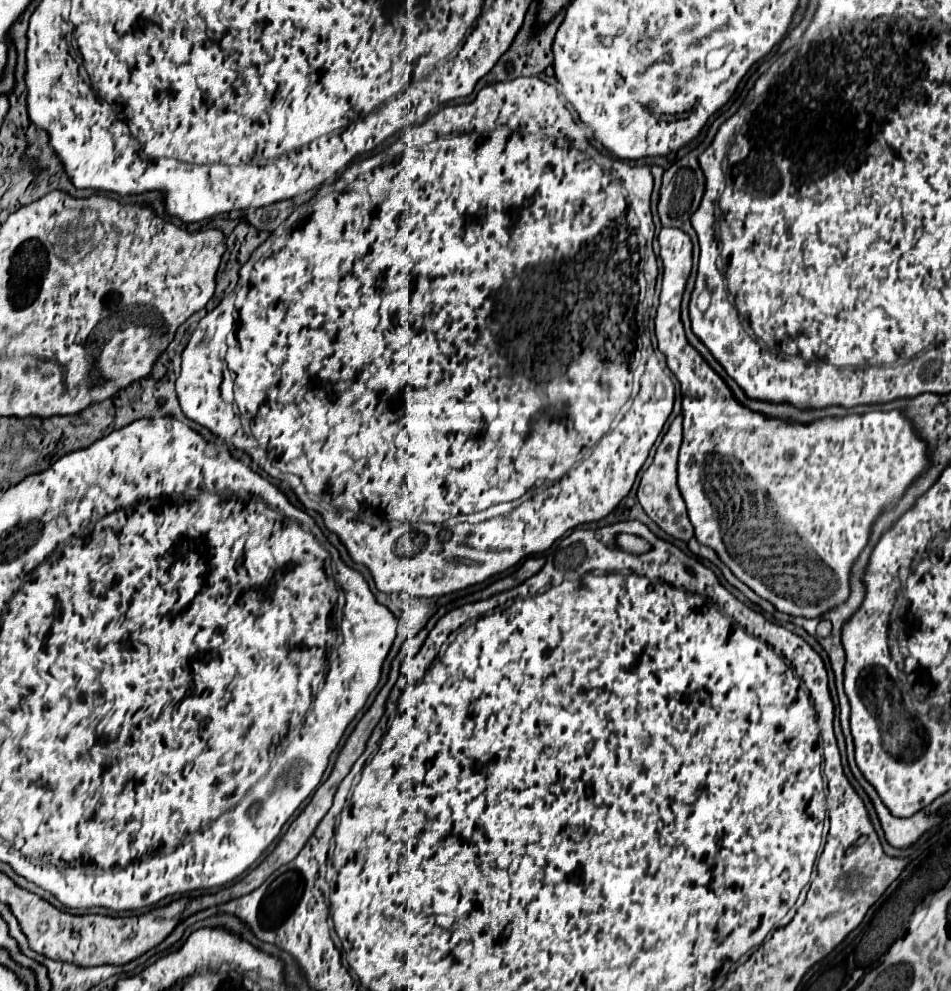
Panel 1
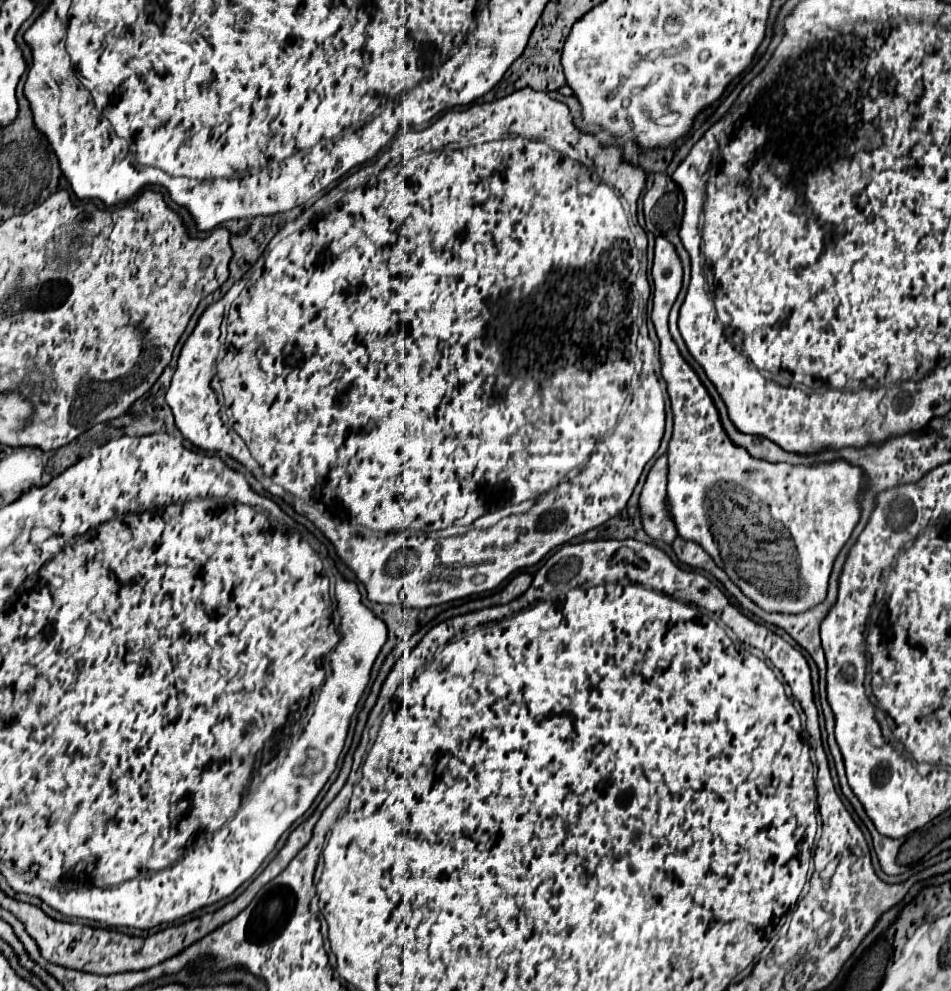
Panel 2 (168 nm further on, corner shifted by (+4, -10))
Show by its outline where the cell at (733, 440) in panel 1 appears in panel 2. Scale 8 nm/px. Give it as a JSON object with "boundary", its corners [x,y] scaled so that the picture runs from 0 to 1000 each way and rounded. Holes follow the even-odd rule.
{"boundary":[[[692,238],[689,241],[688,249],[688,261],[685,272],[685,277],[688,283],[688,295],[687,295],[687,311],[685,316],[685,323],[688,325],[688,331],[690,331],[690,337],[694,341],[694,363],[696,363],[696,379],[698,383],[702,385],[702,400],[705,400],[705,406],[707,406],[707,418],[709,418],[709,436],[707,436],[707,444],[702,448],[702,503],[707,507],[707,521],[709,521],[709,529],[711,529],[711,535],[713,535],[713,541],[717,541],[719,545],[728,545],[732,549],[736,549],[747,561],[749,565],[761,573],[761,577],[768,581],[768,585],[778,591],[778,595],[789,603],[793,605],[801,616],[805,618],[826,618],[826,620],[839,620],[839,618],[845,618],[850,616],[852,612],[858,612],[862,609],[866,603],[869,603],[869,591],[871,591],[871,583],[873,583],[873,577],[875,577],[875,569],[881,561],[881,557],[885,555],[885,551],[890,549],[890,545],[894,543],[902,523],[904,523],[904,501],[906,498],[904,490],[909,486],[909,478],[904,476],[902,470],[896,470],[887,464],[877,464],[873,468],[860,468],[860,470],[829,470],[829,468],[810,468],[801,462],[791,462],[782,452],[776,452],[772,450],[763,436],[759,434],[759,428],[757,428],[757,422],[755,422],[755,414],[751,412],[751,406],[749,402],[744,400],[742,392],[738,390],[738,385],[734,383],[732,375],[726,371],[726,367],[717,361],[711,345],[707,343],[705,335],[702,335],[702,315],[717,291],[717,266],[715,266],[715,260],[709,252],[709,248]],[[753,525],[759,525],[759,531],[753,531]]]}

